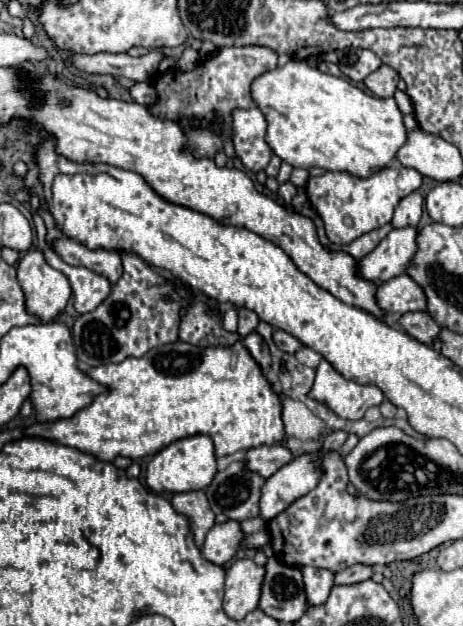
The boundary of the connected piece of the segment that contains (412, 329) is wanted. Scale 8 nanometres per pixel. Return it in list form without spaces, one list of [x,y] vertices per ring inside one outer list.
[[[416,311],[416,313],[404,313],[400,319],[398,319],[398,325],[414,339],[422,341],[422,343],[432,343],[434,337],[438,335],[440,331],[440,325],[428,315],[428,313],[422,313],[422,311]]]

